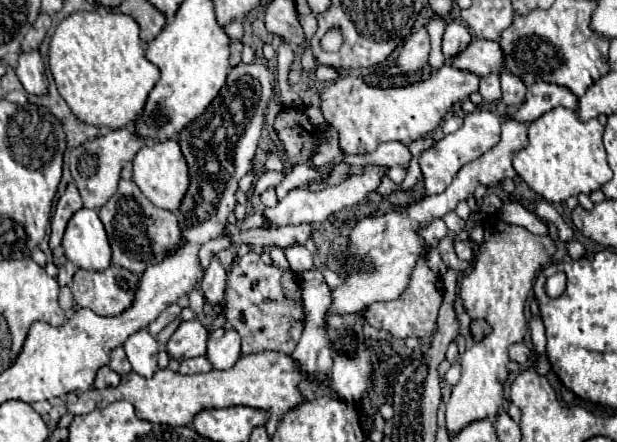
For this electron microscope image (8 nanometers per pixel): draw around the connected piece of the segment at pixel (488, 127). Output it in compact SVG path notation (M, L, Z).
M478 109L474 113L468 113L464 117L464 125L456 133L446 135L430 151L422 153L420 167L422 167L422 175L424 175L424 183L426 183L426 193L428 195L442 193L450 185L450 181L454 179L454 175L458 173L458 169L462 165L474 161L476 157L480 157L482 153L492 149L498 143L498 139L500 139L500 117L496 117L488 109L482 109L482 111Z

